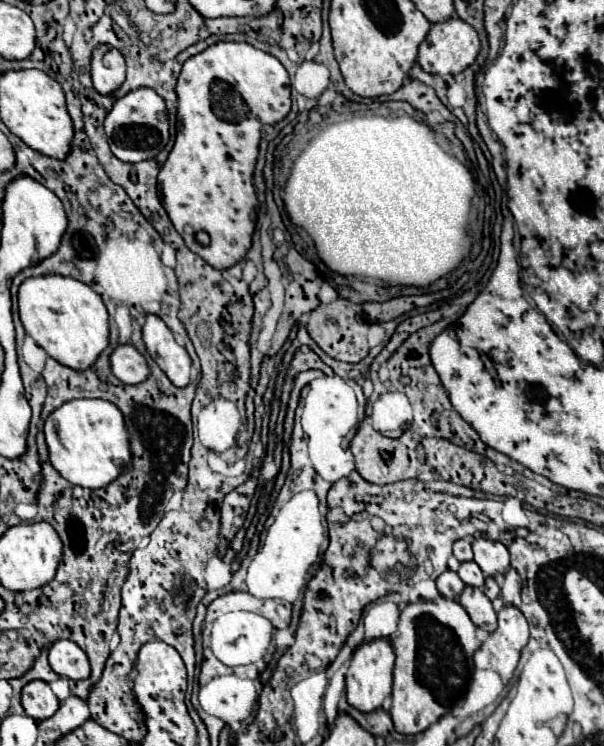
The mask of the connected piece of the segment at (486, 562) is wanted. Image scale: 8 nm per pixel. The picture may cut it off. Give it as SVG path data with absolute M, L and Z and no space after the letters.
M485 536L475 538L473 554L473 560L479 564L485 576L495 576L497 572L505 572L509 568L509 550L497 540L489 540Z

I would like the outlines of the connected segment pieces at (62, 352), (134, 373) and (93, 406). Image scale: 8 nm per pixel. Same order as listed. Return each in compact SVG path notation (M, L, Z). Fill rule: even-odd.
M59 274L33 276L21 282L17 302L27 334L63 366L85 370L109 344L107 308L101 296L85 282Z
M131 344L117 346L111 352L109 362L111 362L113 374L125 384L139 384L149 376L149 368L147 368L145 358Z
M69 400L53 410L45 420L45 442L49 462L71 484L83 488L103 488L113 482L123 466L131 460L129 436L121 410L107 400Z

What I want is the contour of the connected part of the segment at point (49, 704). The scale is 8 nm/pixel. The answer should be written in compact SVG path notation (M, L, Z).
M31 680L21 692L21 704L27 716L35 720L49 718L59 708L59 700L45 680Z

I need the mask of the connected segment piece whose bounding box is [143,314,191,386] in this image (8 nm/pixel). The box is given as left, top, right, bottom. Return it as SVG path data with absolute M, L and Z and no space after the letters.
M155 314L145 316L143 342L149 356L159 364L159 368L169 376L169 380L175 386L187 386L191 358L187 350L175 342L173 332L159 316Z

